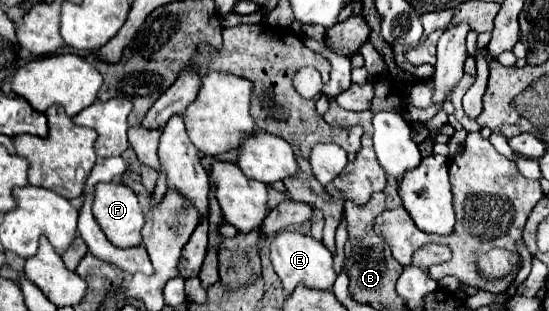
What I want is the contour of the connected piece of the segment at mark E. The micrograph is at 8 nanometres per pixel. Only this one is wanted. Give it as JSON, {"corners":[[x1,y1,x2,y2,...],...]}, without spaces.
{"corners":[[282,230,282,232,274,234,270,238,270,260,272,260,272,266,278,274,278,278,284,284,286,292,292,292,298,282,306,284,308,288,328,290,328,288,332,288,332,284,336,280,336,274,332,268,332,254,328,252,328,248,322,242,314,240,312,236,306,236,300,232]]}

